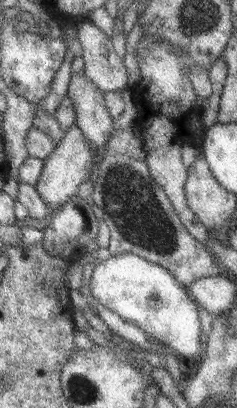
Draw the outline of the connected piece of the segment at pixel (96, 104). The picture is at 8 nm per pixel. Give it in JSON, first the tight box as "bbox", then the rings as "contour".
{"bbox":[66,72,113,153],"contour":[[[83,72],[71,73],[66,93],[73,105],[74,125],[95,153],[103,151],[113,128],[113,119],[104,105],[103,93]]]}

